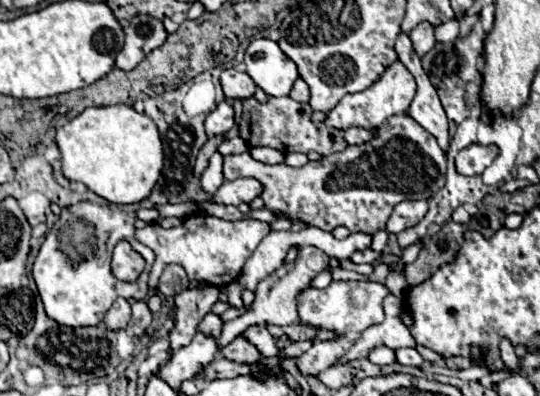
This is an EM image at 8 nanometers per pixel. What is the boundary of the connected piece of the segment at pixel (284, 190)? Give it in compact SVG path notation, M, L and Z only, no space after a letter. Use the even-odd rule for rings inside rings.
M392 115L380 129L374 131L372 141L362 145L350 145L340 153L322 157L320 161L308 161L304 167L288 167L286 163L264 165L254 161L248 153L224 157L224 177L252 177L264 185L264 207L274 215L286 215L290 221L302 221L308 227L318 227L332 231L336 227L346 227L350 231L376 233L386 227L386 221L400 201L406 199L430 199L446 183L446 153L440 149L436 137L432 137L424 127L420 127L408 115Z

